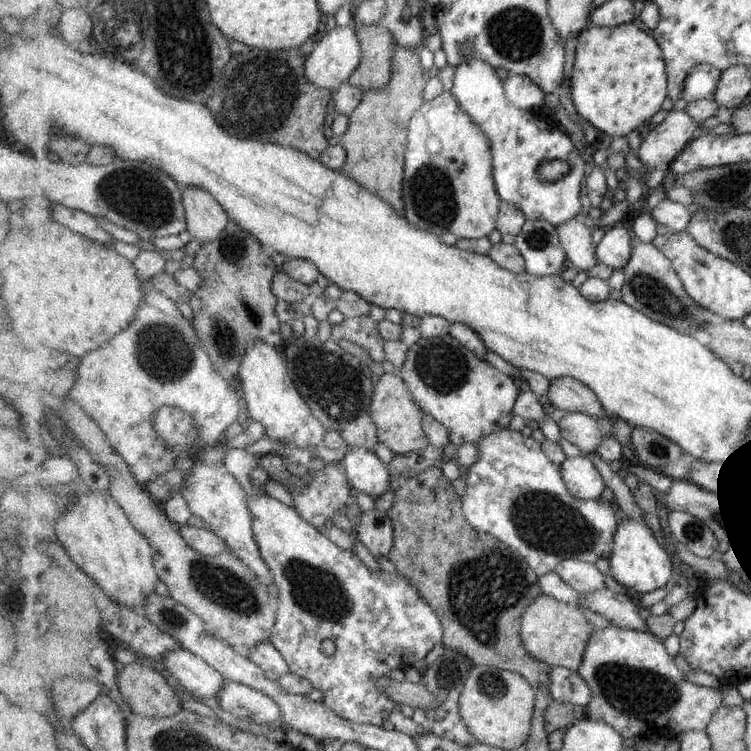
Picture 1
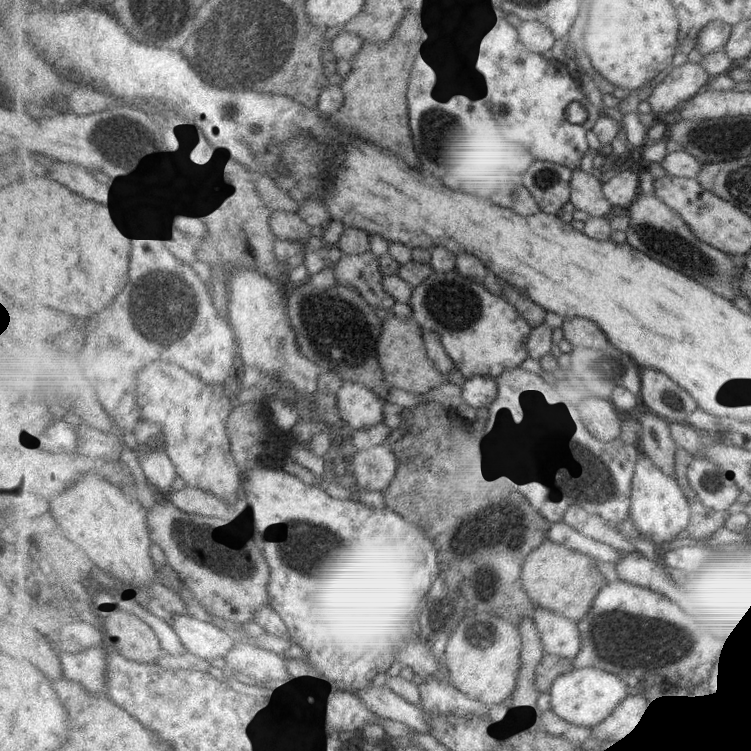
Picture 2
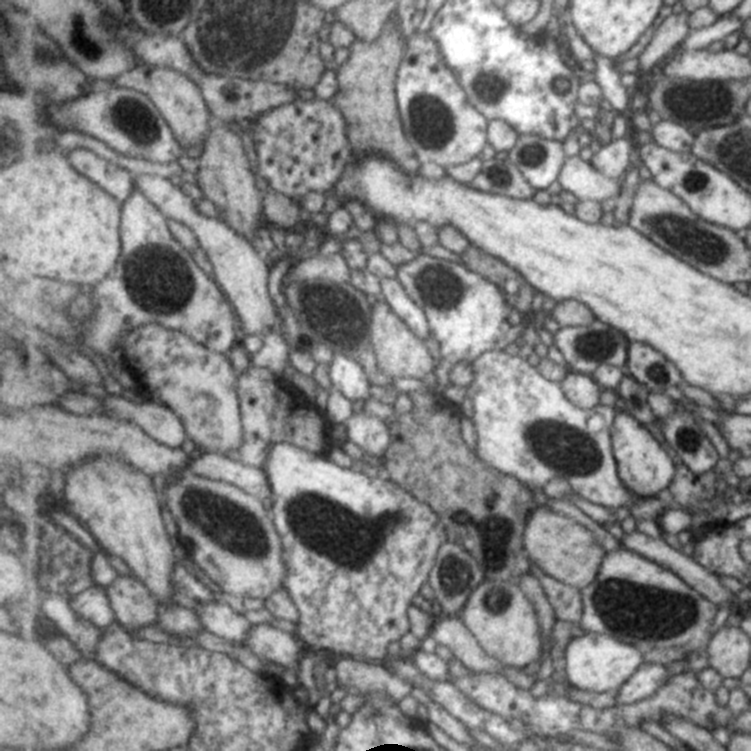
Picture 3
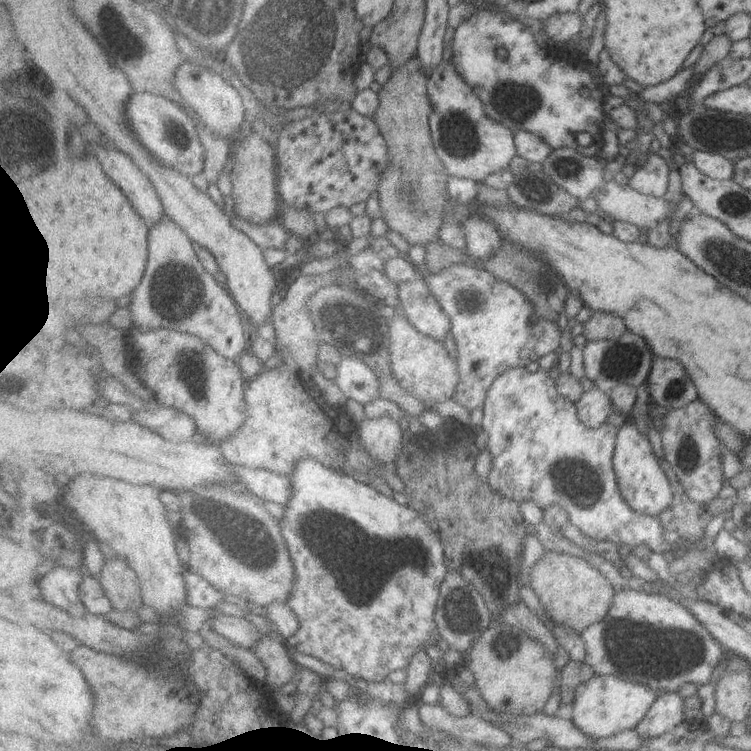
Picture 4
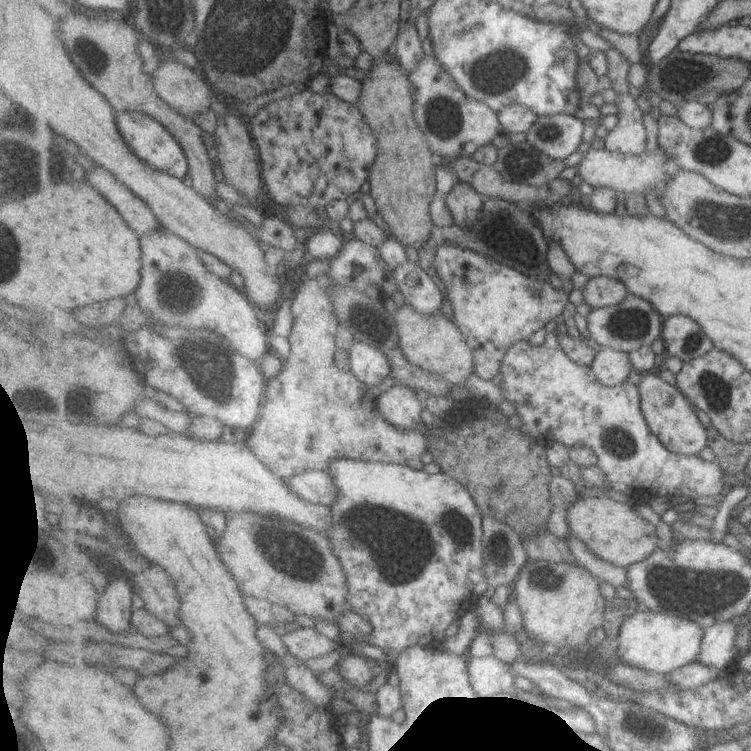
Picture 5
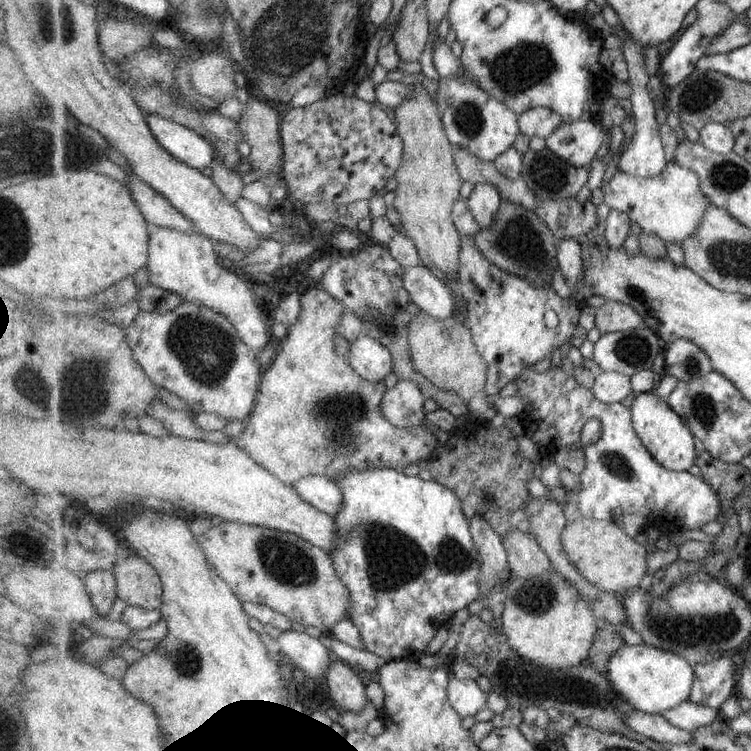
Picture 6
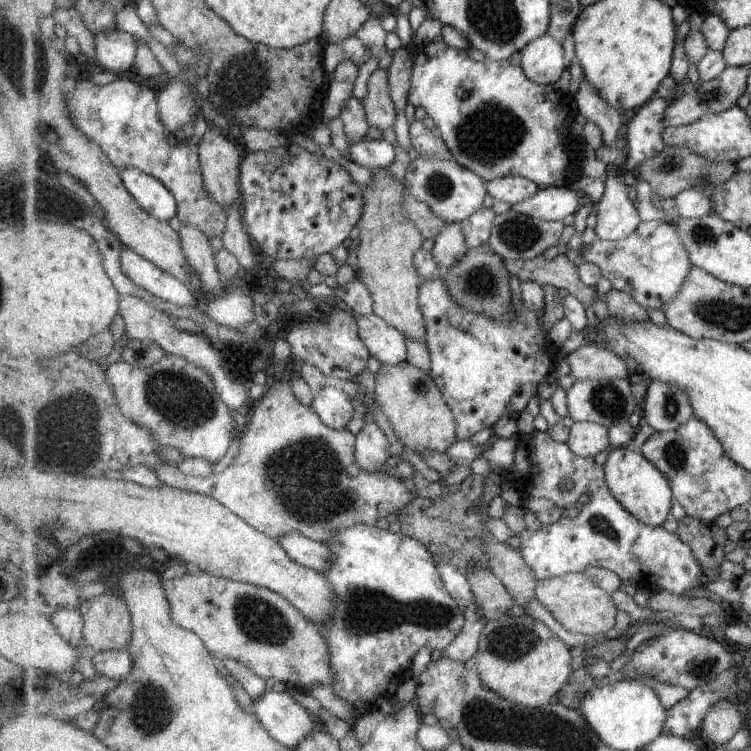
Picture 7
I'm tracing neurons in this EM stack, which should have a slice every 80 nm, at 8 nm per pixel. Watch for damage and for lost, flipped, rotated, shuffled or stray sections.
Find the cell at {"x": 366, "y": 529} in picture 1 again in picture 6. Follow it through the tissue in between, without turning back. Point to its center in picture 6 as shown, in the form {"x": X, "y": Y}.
{"x": 405, "y": 404}

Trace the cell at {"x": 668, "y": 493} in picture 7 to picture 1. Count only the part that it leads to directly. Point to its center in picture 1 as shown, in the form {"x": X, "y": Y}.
{"x": 641, "y": 564}

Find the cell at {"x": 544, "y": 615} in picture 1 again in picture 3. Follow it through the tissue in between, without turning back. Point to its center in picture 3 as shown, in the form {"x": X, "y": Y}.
{"x": 566, "y": 549}

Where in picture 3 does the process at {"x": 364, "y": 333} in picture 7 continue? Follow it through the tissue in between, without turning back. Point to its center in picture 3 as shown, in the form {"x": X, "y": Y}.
{"x": 393, "y": 290}

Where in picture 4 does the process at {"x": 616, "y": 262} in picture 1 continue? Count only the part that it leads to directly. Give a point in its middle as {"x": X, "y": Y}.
{"x": 651, "y": 180}

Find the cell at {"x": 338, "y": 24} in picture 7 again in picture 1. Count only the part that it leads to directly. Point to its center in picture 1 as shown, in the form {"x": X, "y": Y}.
{"x": 334, "y": 59}

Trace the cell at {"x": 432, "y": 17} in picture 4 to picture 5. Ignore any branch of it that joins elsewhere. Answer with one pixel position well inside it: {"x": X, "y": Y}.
{"x": 408, "y": 47}

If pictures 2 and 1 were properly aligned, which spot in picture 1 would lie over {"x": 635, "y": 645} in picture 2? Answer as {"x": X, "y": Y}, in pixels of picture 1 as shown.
{"x": 634, "y": 696}

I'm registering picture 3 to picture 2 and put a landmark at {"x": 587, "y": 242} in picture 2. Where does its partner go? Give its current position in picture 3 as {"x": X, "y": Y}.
{"x": 577, "y": 221}

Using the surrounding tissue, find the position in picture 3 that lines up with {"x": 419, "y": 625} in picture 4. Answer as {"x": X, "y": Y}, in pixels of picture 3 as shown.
{"x": 418, "y": 588}

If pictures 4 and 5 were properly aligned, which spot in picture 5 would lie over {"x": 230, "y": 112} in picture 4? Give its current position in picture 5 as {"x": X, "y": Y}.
{"x": 202, "y": 109}

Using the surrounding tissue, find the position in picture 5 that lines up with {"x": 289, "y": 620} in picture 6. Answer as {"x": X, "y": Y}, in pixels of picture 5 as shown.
{"x": 304, "y": 623}

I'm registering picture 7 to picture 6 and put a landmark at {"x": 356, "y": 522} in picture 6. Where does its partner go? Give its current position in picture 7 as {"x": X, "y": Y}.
{"x": 327, "y": 574}

